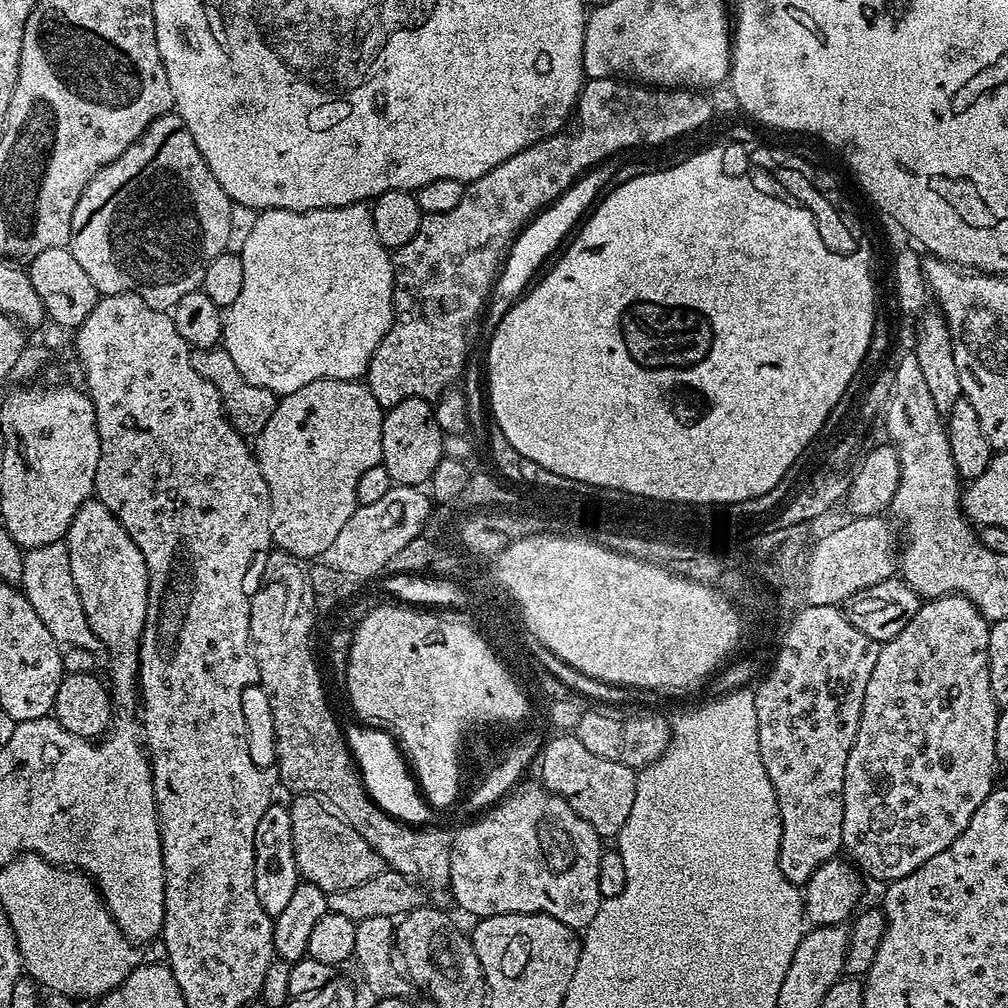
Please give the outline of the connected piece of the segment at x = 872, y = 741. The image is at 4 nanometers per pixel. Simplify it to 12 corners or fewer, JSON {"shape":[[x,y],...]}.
{"shape":[[924,600],[880,644],[842,848],[914,874],[994,787],[990,621]]}

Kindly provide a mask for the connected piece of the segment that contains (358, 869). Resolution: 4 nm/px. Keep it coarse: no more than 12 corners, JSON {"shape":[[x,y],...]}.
{"shape":[[319,796],[288,804],[294,862],[326,893],[382,871],[370,842]]}

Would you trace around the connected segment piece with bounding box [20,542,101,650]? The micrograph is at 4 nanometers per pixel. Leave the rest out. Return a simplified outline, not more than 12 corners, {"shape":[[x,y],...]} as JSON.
{"shape":[[64,542],[27,549],[20,584],[60,645],[101,647]]}

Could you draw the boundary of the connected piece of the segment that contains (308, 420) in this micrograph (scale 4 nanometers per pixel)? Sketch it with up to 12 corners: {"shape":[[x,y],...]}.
{"shape":[[360,380],[277,399],[255,437],[272,542],[329,551],[382,464]]}

